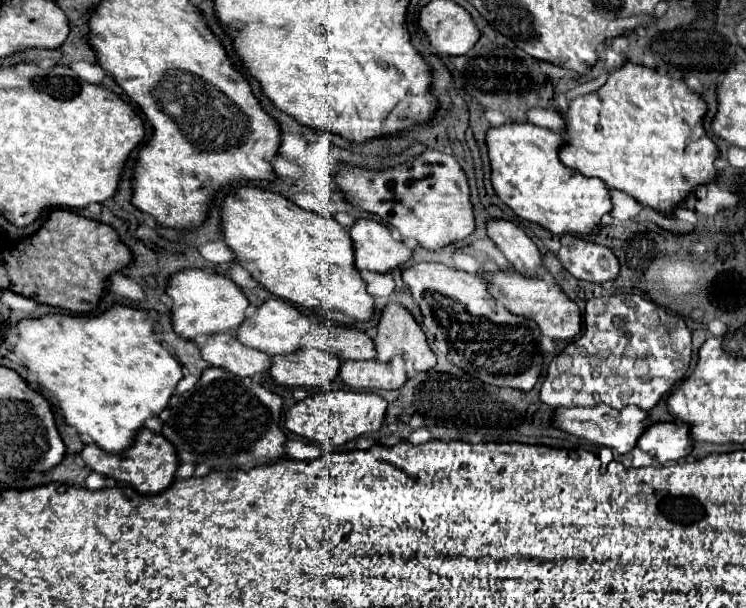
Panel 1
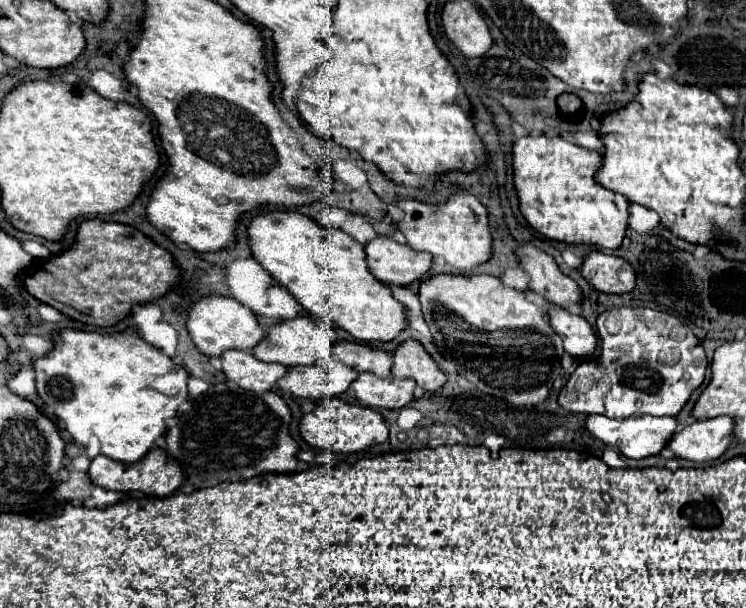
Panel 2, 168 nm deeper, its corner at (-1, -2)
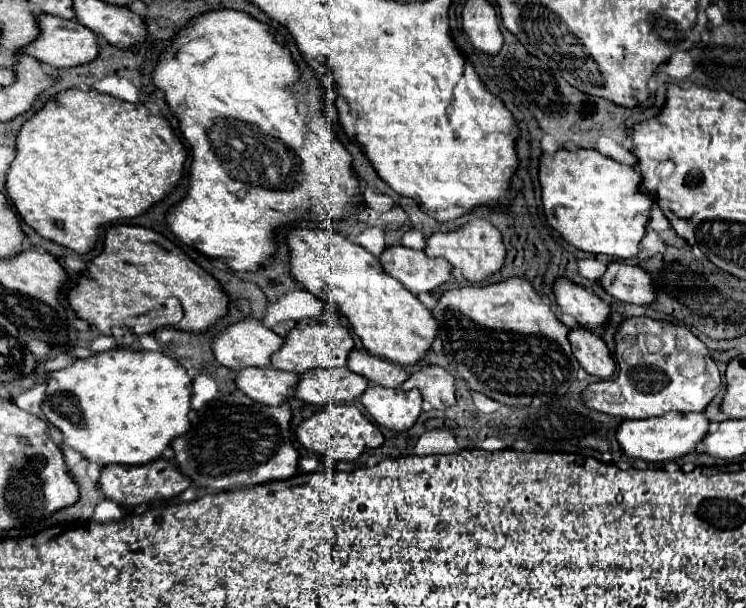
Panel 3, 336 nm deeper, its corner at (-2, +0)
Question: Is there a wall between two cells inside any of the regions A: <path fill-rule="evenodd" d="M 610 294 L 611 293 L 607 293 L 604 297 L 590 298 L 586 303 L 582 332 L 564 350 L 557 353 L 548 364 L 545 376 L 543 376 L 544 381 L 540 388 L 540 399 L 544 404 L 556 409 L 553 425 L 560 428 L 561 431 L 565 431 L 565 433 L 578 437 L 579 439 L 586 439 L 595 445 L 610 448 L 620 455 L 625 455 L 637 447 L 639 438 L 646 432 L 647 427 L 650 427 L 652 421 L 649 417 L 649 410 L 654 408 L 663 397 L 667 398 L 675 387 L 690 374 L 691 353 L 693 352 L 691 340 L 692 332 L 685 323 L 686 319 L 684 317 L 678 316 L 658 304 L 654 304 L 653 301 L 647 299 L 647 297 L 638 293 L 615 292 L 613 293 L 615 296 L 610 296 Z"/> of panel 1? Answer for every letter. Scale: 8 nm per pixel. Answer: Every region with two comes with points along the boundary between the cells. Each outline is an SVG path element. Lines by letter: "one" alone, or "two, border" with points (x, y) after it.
A: two, border (556, 409), (559, 406), (594, 406), (602, 403), (616, 408), (634, 404), (648, 411)

